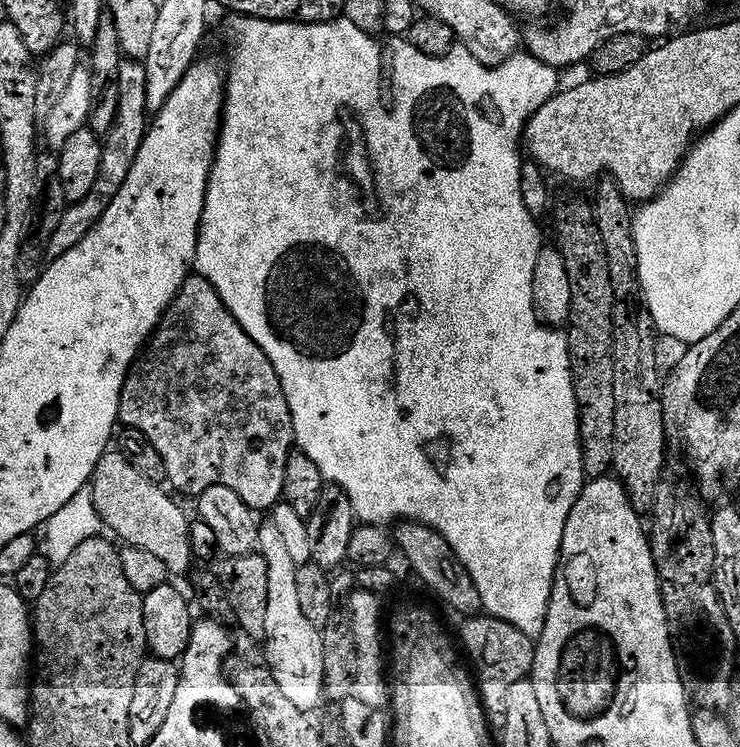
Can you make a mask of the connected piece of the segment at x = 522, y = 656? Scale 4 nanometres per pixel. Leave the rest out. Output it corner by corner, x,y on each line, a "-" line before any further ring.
487,614
469,617
462,623
464,624
460,628
460,638
467,654
478,670
478,674
476,673
476,685
481,703
484,705
484,715
487,716
489,725
493,729
503,729
506,722
507,691
510,690
510,686
518,681
527,679
531,675
534,654
536,653
535,641
533,637
522,633
517,627
510,626
505,620
500,620

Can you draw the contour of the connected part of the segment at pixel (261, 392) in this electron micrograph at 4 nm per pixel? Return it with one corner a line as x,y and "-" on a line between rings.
192,274
185,280
151,340
128,371
120,391
119,423
124,428
142,430
150,438
150,446
166,462
167,483
172,484
173,493
199,498
210,486
226,486
257,514
281,503
286,462
294,451
292,415
282,382
262,346
242,330
218,290
202,275

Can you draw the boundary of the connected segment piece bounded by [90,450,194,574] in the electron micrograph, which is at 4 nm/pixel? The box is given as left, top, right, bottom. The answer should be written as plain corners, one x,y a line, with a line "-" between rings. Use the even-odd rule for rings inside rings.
109,450
98,462
90,487
101,525
107,531
109,528
117,541
124,540
120,542
129,548
147,550
149,554
154,554
160,561
166,562
169,573
184,574
189,571
188,563
194,560
188,533
190,516
171,500
173,497
167,491
163,492
165,489
161,485
142,478
142,474
130,466
123,454

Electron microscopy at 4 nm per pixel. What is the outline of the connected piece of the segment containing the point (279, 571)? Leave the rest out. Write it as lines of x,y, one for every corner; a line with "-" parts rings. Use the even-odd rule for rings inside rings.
271,522
260,525
258,551
262,558
266,558
266,583
270,586
270,598
266,598
266,626
263,634
263,639
268,640
267,667
272,669
274,682
282,686
288,701
294,702
298,710
315,713
320,700
325,699
322,658
322,642
325,637
321,629
306,622
306,614
302,614
302,601
298,599
298,565
291,560
284,539

